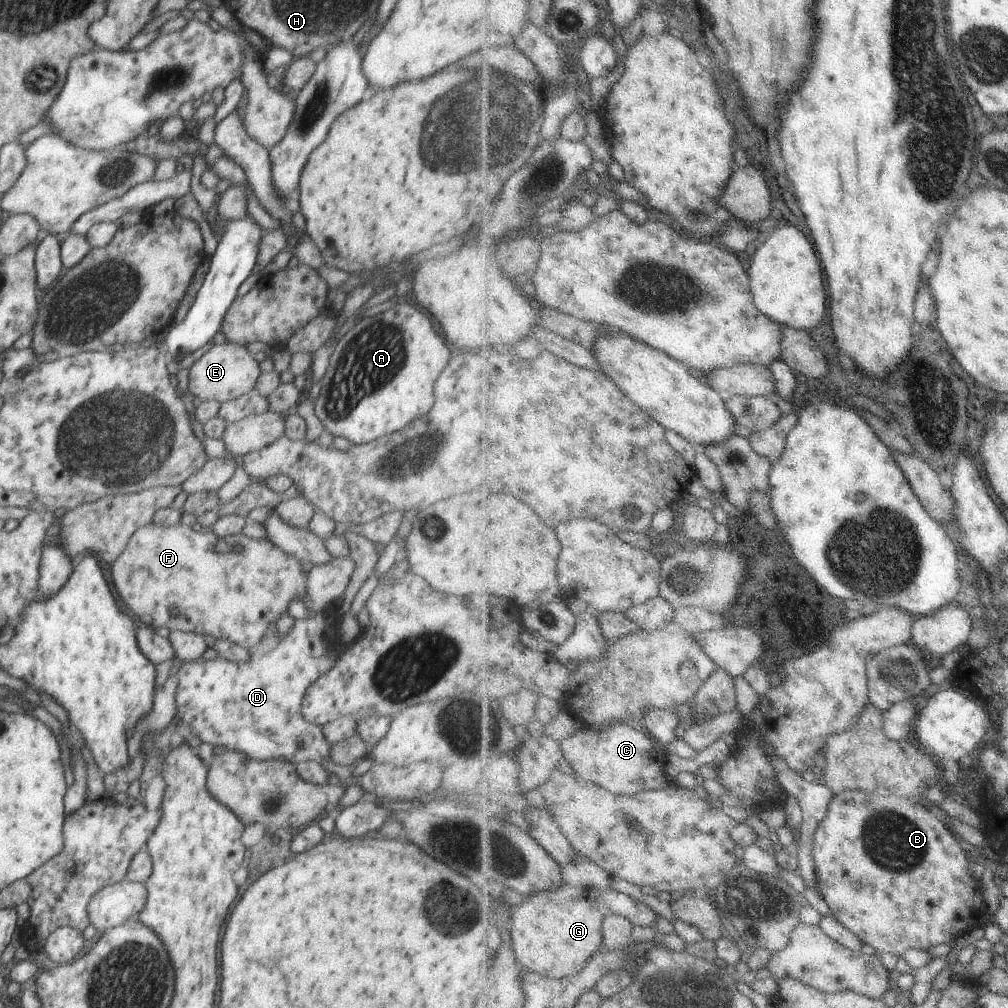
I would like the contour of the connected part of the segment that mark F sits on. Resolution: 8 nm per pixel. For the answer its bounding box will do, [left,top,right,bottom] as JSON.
[110,524,307,652]

